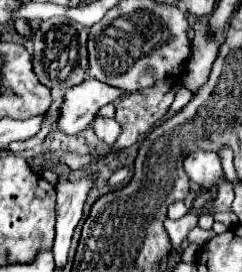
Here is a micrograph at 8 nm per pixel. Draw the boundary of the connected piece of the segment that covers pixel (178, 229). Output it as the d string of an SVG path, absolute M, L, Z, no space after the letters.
M189 210L183 218L179 218L179 220L165 220L165 230L167 230L167 234L169 234L169 238L171 238L171 250L173 252L179 252L181 250L181 246L183 246L183 240L187 238L187 234L189 234L189 230L191 228L195 228L197 226L197 216L193 214L193 210Z

